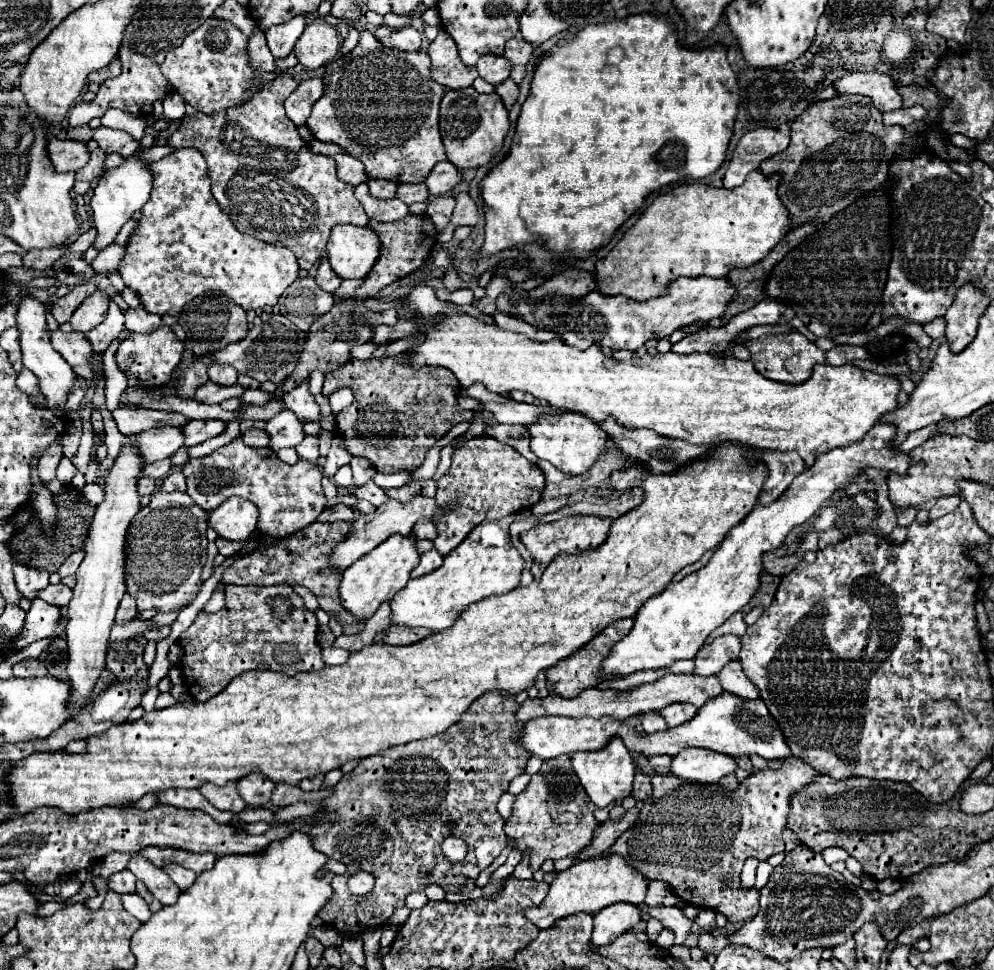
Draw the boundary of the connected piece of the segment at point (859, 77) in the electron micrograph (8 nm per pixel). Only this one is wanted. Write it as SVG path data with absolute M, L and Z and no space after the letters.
M850 73L834 81L836 95L866 95L878 111L894 111L902 107L902 97L890 75L880 73Z

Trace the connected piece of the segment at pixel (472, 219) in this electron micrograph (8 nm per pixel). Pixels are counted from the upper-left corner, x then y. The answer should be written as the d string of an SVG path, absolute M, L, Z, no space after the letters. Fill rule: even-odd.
M468 193L456 195L456 207L454 207L450 225L438 235L438 243L440 245L448 243L458 227L464 227L464 225L466 227L474 227L476 223L478 223L478 211L476 211L476 203L472 201L472 197Z

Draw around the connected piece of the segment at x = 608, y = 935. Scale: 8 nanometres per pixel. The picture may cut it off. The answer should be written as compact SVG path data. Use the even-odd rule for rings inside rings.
M608 905L608 909L602 909L594 915L594 931L592 931L592 947L610 945L616 937L630 931L640 917L640 909L636 905Z

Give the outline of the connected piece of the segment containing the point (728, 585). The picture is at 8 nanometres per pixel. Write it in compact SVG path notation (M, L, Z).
M876 423L864 435L864 441L846 445L844 449L820 453L820 457L816 457L816 463L808 471L800 473L780 495L780 499L776 499L768 507L754 507L754 511L740 525L730 529L706 567L690 573L682 581L670 583L664 593L648 599L638 609L632 631L614 645L610 655L604 659L598 677L628 677L636 671L666 669L678 659L694 659L698 649L706 643L708 635L718 629L730 615L742 609L756 593L762 571L762 553L778 549L784 543L788 531L816 515L822 503L830 499L840 485L854 483L862 469L876 467L896 473L908 471L908 455L896 453L896 449L892 447L894 433L894 425Z

